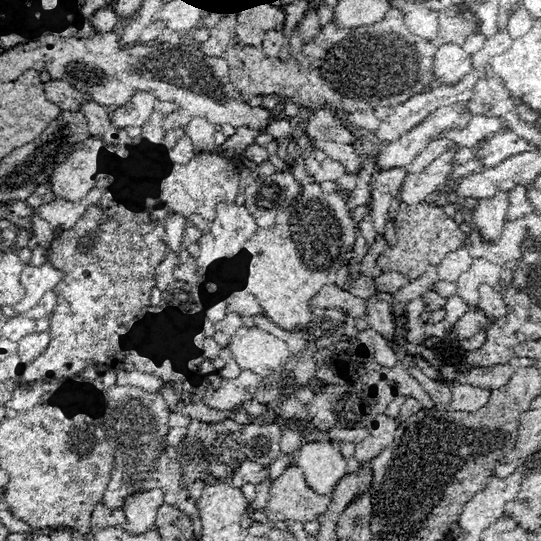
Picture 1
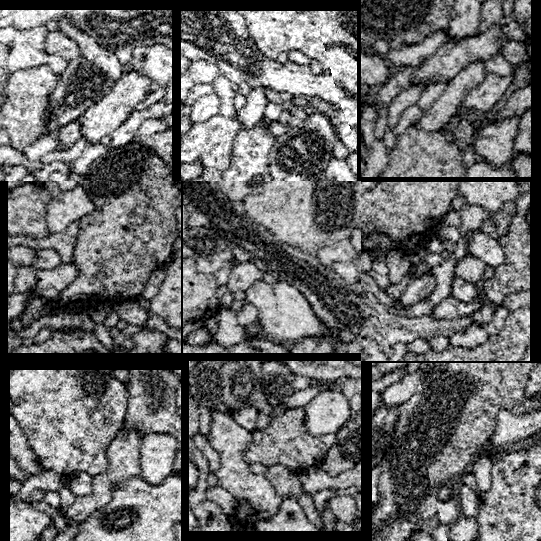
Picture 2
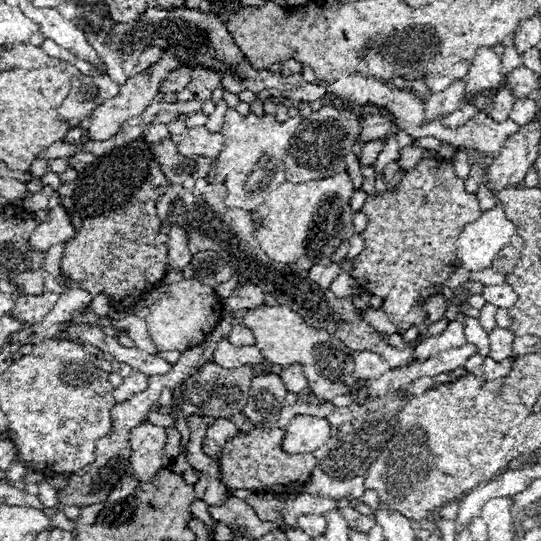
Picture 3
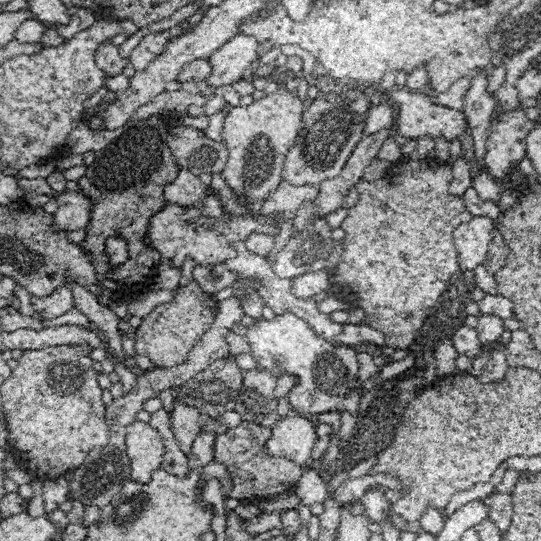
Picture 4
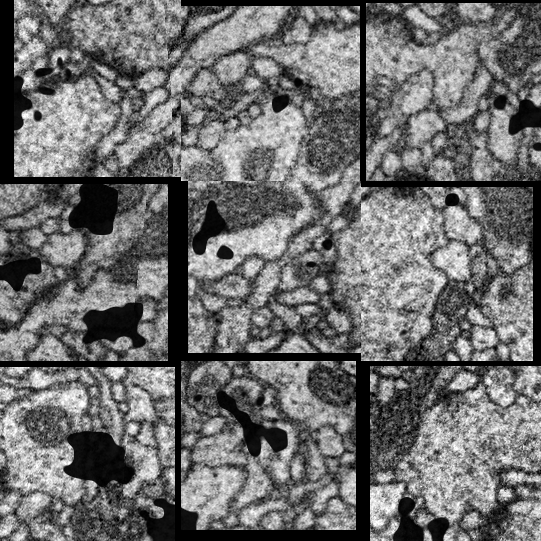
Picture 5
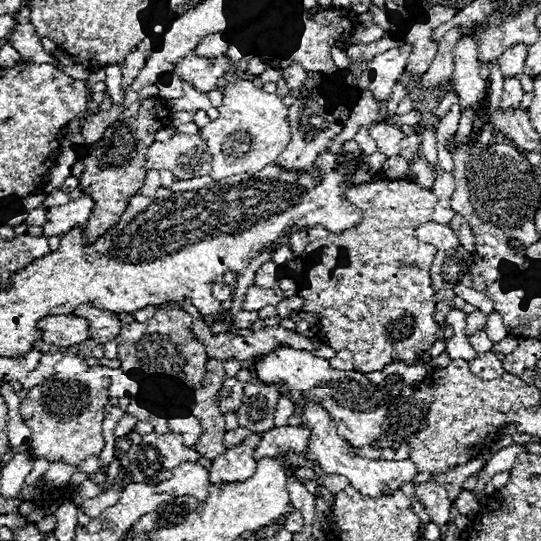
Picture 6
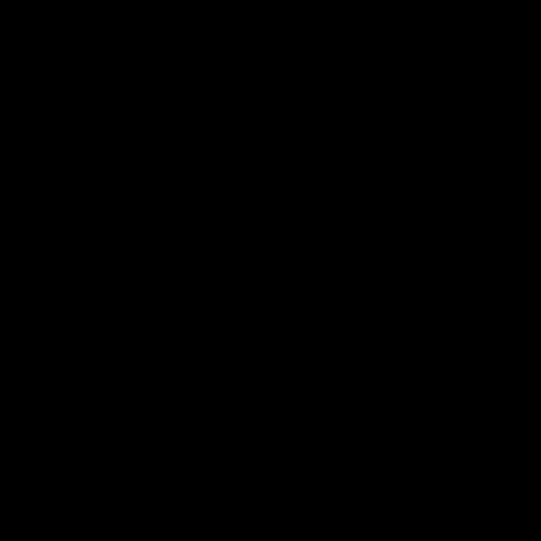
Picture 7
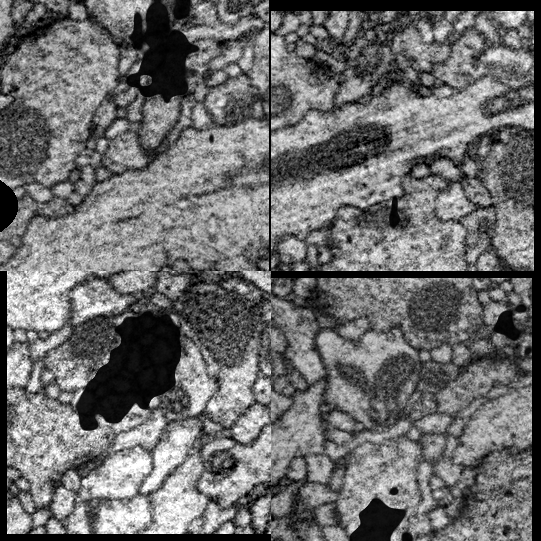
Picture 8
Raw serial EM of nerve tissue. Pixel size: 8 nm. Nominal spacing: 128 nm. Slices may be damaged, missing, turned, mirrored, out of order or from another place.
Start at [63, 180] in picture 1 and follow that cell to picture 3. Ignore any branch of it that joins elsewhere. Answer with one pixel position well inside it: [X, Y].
[136, 94]

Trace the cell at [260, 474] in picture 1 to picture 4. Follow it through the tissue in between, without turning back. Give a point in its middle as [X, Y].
[202, 455]

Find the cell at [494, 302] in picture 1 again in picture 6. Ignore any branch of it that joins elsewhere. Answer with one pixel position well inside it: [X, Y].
[476, 322]

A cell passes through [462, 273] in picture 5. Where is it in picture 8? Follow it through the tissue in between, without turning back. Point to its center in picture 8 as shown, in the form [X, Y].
[452, 205]

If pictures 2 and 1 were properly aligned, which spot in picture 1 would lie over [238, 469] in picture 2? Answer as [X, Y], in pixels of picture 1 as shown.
[230, 528]

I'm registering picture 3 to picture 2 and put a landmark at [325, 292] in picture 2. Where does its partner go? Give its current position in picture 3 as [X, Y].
[320, 313]

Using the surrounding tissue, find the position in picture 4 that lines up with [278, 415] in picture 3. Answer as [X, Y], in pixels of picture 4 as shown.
[270, 421]

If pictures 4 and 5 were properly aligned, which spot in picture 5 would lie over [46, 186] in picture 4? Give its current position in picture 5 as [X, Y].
[26, 234]

